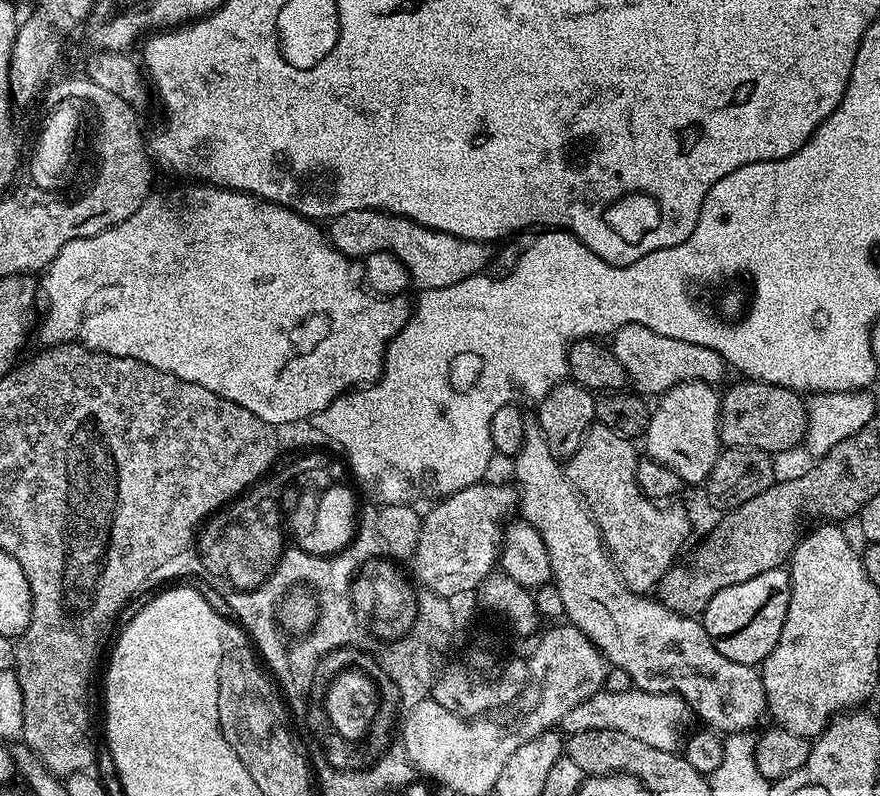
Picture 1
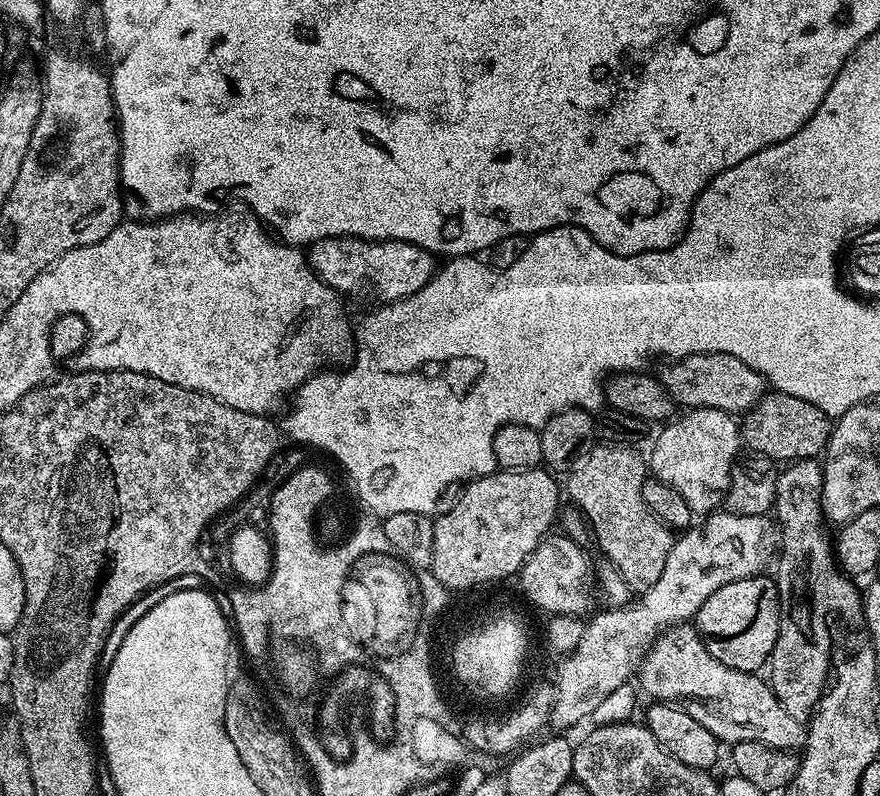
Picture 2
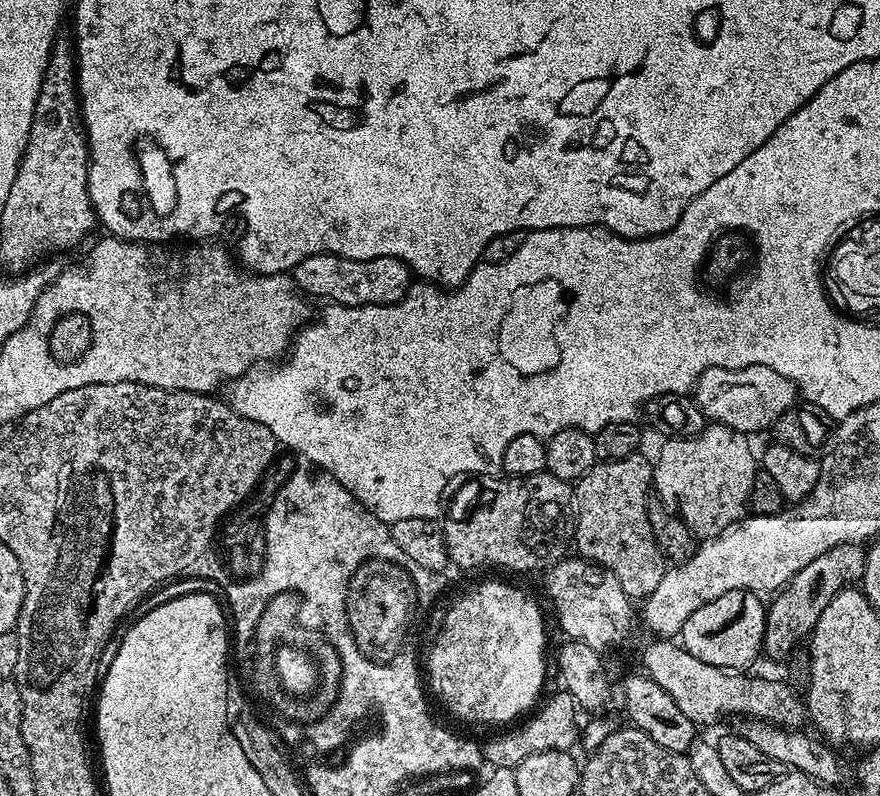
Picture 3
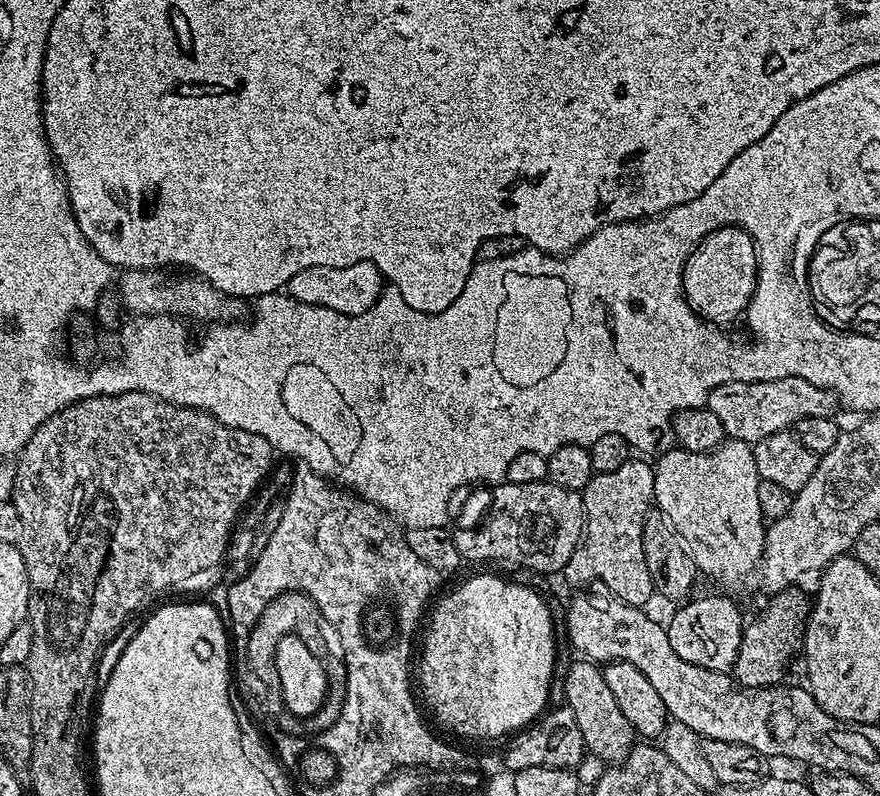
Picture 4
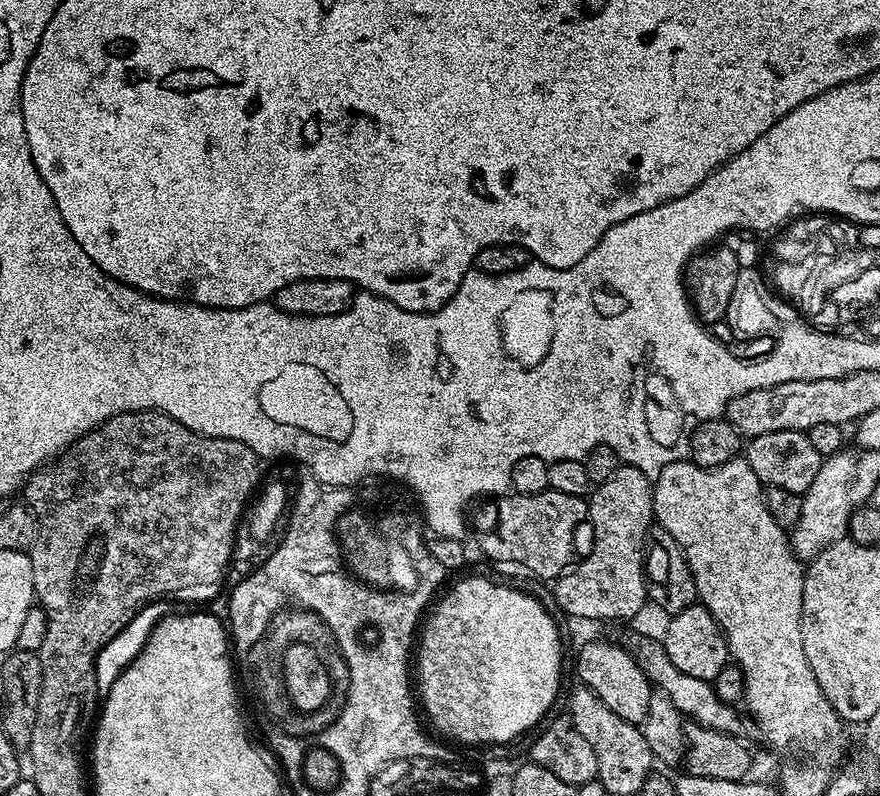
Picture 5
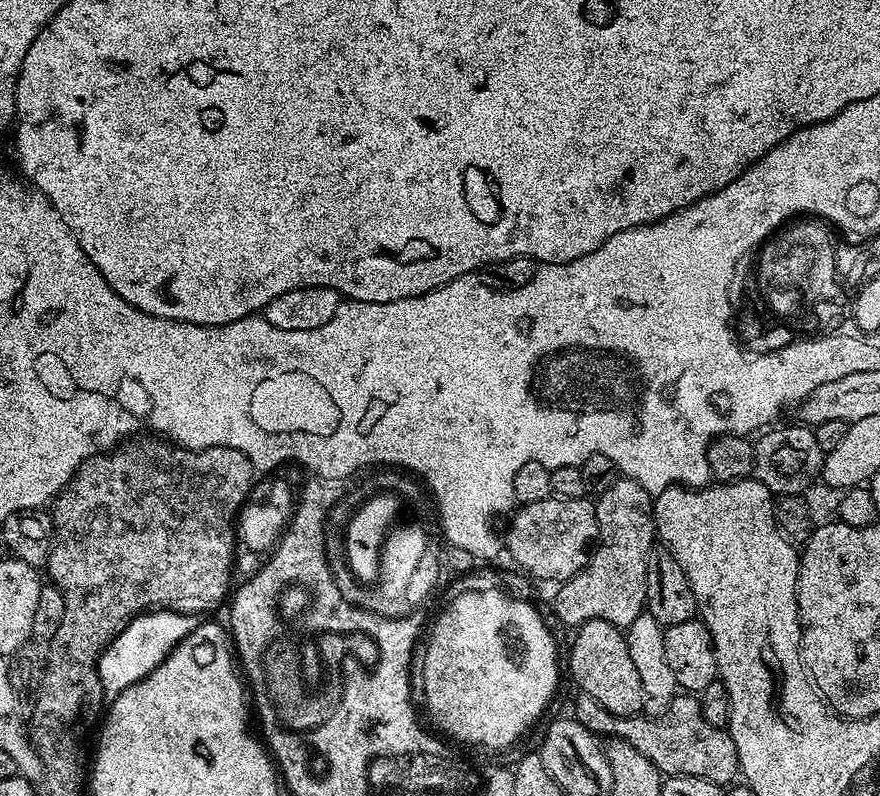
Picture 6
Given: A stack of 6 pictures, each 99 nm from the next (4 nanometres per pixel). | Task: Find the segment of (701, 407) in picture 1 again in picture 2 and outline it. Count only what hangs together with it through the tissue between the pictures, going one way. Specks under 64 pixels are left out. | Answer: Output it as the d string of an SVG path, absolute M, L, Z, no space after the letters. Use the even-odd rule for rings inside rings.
M690 408L681 413L680 417L677 415L669 419L661 427L665 428L657 434L656 445L652 448L652 460L650 456L650 472L655 479L682 494L682 498L686 498L686 506L690 506L693 514L711 514L723 505L724 494L732 477L732 468L738 462L741 455L739 452L742 452L740 424L733 413L713 408Z

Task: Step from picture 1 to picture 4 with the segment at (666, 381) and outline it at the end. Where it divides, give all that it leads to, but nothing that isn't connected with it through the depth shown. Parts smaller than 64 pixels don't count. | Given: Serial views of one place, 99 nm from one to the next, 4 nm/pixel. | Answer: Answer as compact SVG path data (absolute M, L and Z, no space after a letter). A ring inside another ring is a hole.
M785 376L754 382L731 380L709 394L706 407L714 410L721 420L727 439L754 445L762 442L762 438L770 438L770 434L791 429L802 418L832 416L838 401L828 388L814 386L814 382L806 382L806 378Z

